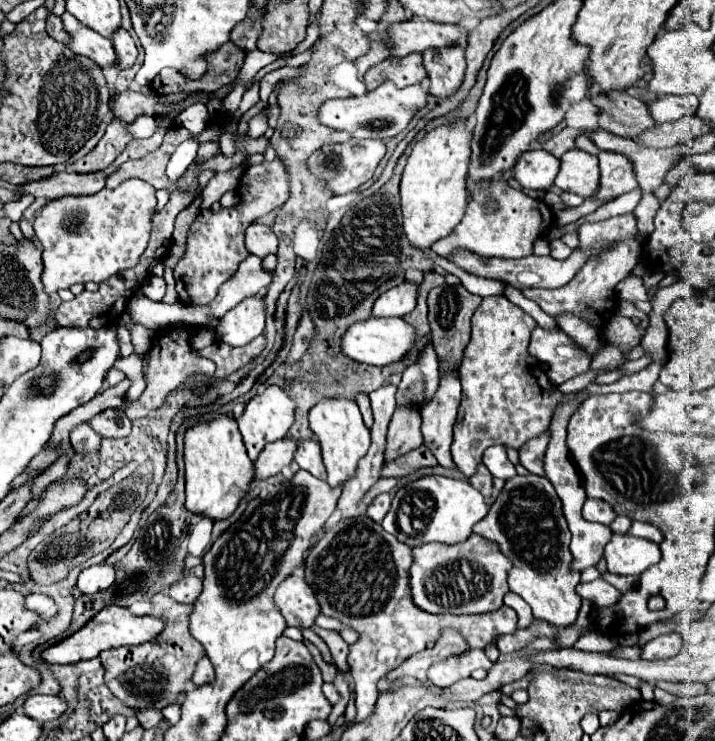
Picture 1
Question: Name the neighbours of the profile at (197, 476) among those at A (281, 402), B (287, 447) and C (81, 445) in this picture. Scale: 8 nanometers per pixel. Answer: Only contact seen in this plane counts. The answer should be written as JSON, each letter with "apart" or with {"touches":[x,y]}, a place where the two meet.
{"A":{"touches":[243,442]},"B":{"touches":[252,471]},"C":"apart"}

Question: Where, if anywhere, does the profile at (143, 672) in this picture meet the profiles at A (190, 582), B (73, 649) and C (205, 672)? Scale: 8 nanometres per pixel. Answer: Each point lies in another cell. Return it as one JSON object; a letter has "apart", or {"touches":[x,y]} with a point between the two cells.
{"A":{"touches":[178,601]},"B":{"touches":[143,642]},"C":{"touches":[195,668]}}

